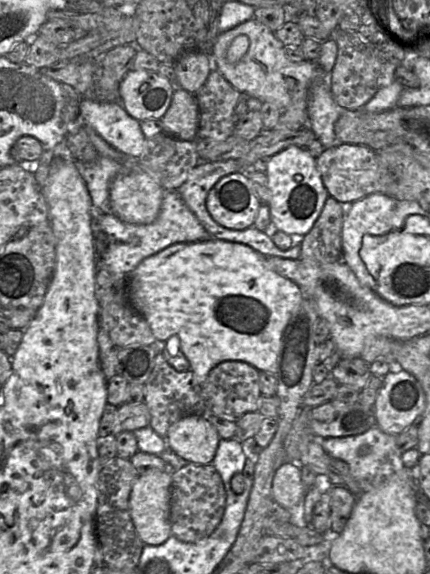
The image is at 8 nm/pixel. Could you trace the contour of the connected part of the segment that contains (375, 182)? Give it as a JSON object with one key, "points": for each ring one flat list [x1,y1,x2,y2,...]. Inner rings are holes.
{"points":[[335,145,324,150,316,165,329,195,340,203,353,203,373,193,389,195,390,174,379,164,377,153,367,146]]}

